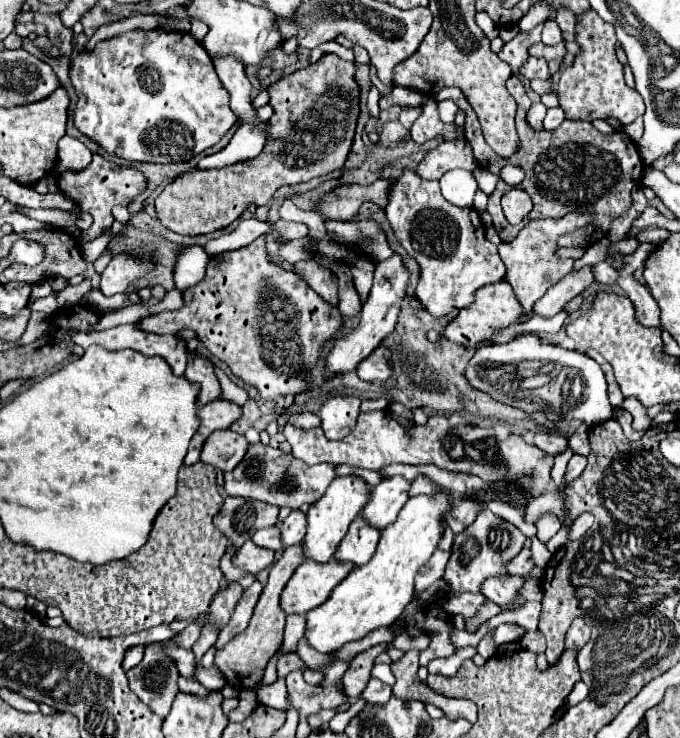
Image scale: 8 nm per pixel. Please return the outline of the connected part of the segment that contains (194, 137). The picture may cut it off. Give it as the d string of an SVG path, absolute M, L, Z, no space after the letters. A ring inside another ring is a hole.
M137 30L103 40L91 54L77 54L71 64L71 82L79 96L75 126L99 142L107 152L127 160L169 164L185 162L215 146L237 122L229 108L229 92L215 74L213 60L205 48L187 32Z

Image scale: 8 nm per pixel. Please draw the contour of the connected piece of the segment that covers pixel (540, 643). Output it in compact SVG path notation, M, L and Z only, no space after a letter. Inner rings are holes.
M540 631L527 632L522 641L521 646L526 650L537 652L537 654L544 653L546 650L546 640Z

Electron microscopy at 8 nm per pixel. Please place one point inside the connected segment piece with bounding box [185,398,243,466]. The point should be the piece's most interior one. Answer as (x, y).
(220, 413)

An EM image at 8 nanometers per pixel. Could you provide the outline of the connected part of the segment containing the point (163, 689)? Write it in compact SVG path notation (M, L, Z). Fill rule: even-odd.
M147 644L143 660L127 672L129 688L157 716L165 718L175 696L179 694L179 670L171 656L163 652L163 644Z

